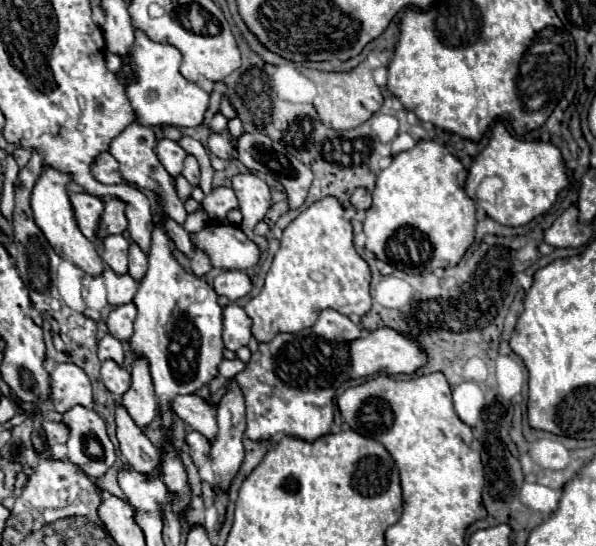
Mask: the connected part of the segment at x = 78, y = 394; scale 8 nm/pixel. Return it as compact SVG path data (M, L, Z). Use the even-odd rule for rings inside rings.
M59 364L51 372L51 400L57 412L71 410L73 406L93 406L91 380L75 364Z

